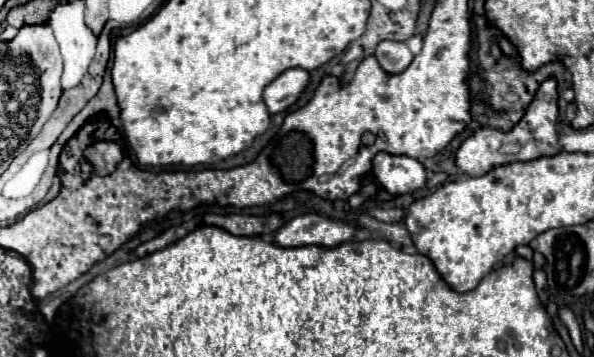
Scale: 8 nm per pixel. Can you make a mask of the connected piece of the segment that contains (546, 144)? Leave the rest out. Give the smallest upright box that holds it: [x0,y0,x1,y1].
[456,78,560,176]

